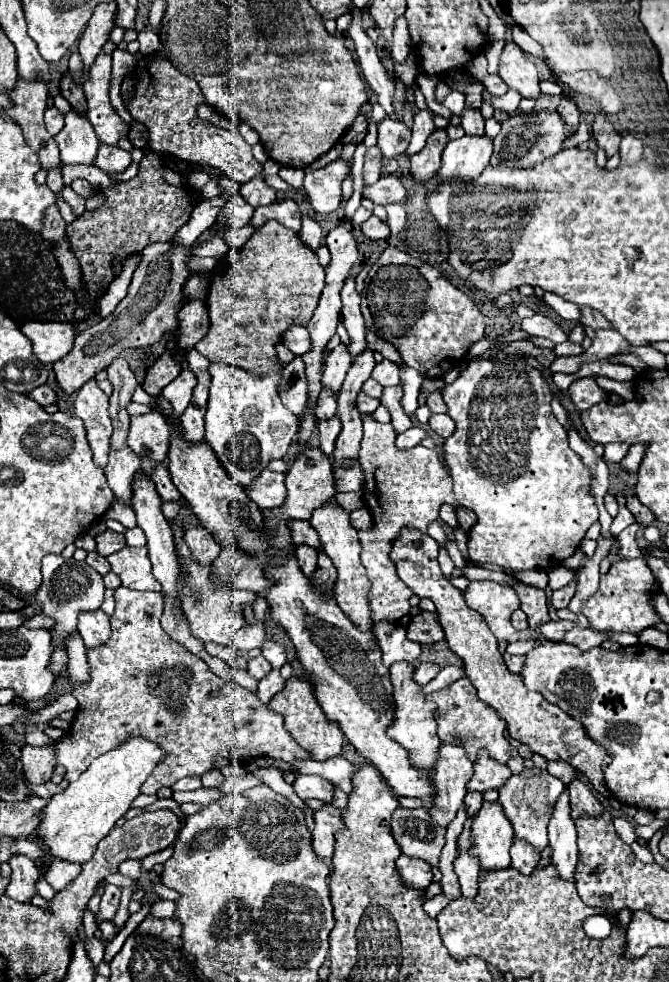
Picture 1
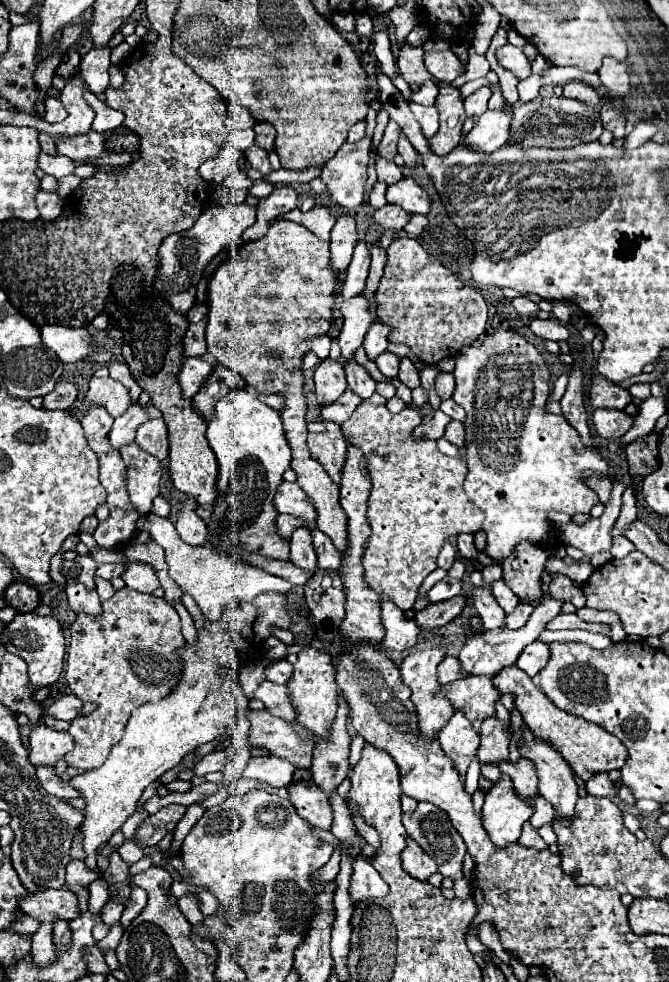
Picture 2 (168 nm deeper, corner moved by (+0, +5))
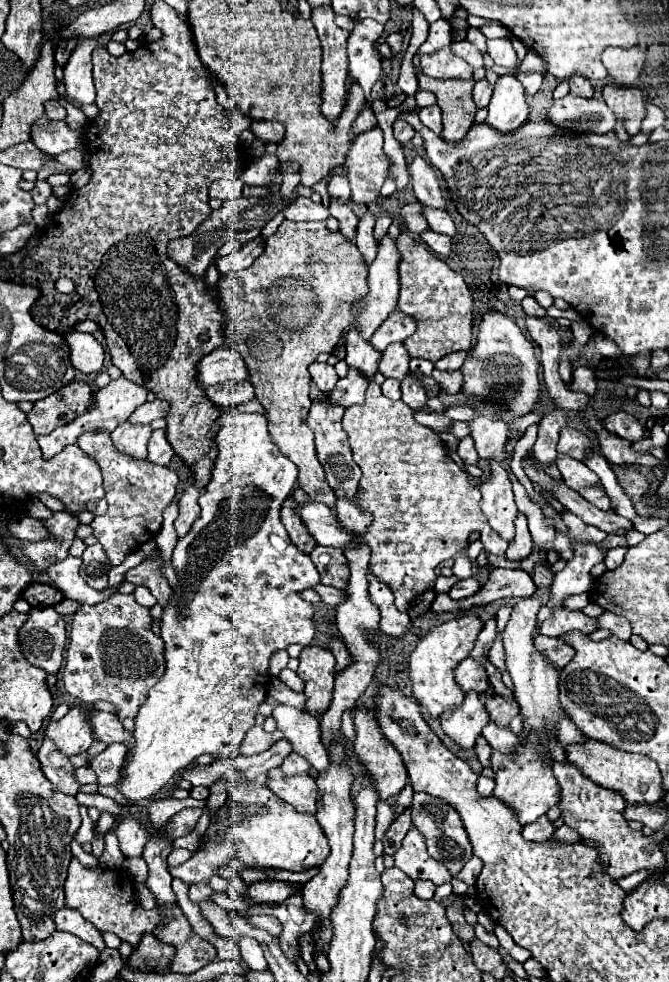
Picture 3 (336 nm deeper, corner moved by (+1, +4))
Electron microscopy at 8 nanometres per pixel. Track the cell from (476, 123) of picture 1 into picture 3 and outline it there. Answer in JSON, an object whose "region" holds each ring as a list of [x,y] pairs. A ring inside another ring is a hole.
{"region":[[[481,79],[481,81],[475,83],[475,89],[473,89],[473,101],[477,103],[479,109],[487,107],[487,103],[489,103],[489,99],[491,99],[491,93],[493,93],[493,87],[489,85],[487,79]]]}

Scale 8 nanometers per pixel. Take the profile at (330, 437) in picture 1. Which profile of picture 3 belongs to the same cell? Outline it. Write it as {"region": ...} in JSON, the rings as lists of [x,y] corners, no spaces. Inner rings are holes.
{"region":[[[349,367],[349,373],[345,379],[339,379],[335,389],[329,393],[329,401],[337,403],[341,407],[351,407],[359,405],[365,401],[365,391],[369,387],[369,381],[361,371]]]}

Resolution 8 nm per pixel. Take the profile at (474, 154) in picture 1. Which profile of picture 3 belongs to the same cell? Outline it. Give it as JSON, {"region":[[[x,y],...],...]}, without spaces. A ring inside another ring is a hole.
{"region":[[[501,75],[489,101],[487,123],[497,131],[515,131],[527,121],[529,107],[525,89],[515,75]]]}

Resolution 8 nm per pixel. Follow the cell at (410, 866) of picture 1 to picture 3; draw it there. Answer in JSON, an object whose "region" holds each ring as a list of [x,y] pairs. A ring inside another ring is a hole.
{"region":[[[415,827],[409,829],[407,837],[403,839],[401,849],[395,853],[393,859],[395,859],[395,867],[399,867],[413,881],[429,879],[435,885],[443,885],[453,879],[451,873],[439,861],[429,857],[425,837]]]}

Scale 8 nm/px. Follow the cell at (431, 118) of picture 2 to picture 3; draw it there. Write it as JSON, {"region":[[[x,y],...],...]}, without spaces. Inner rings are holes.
{"region":[[[431,105],[431,107],[419,109],[419,119],[433,133],[441,133],[443,127],[441,127],[441,109],[439,109],[439,105]]]}

